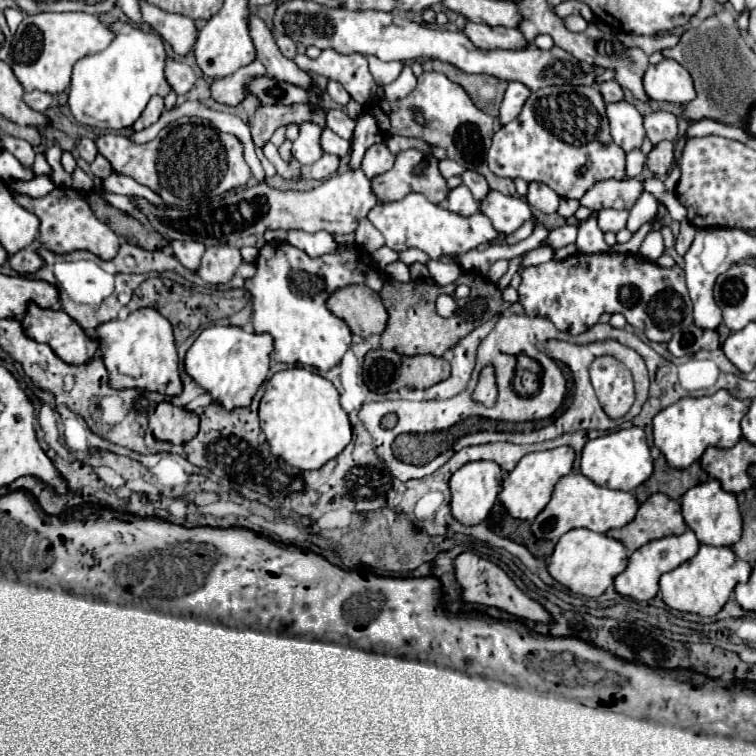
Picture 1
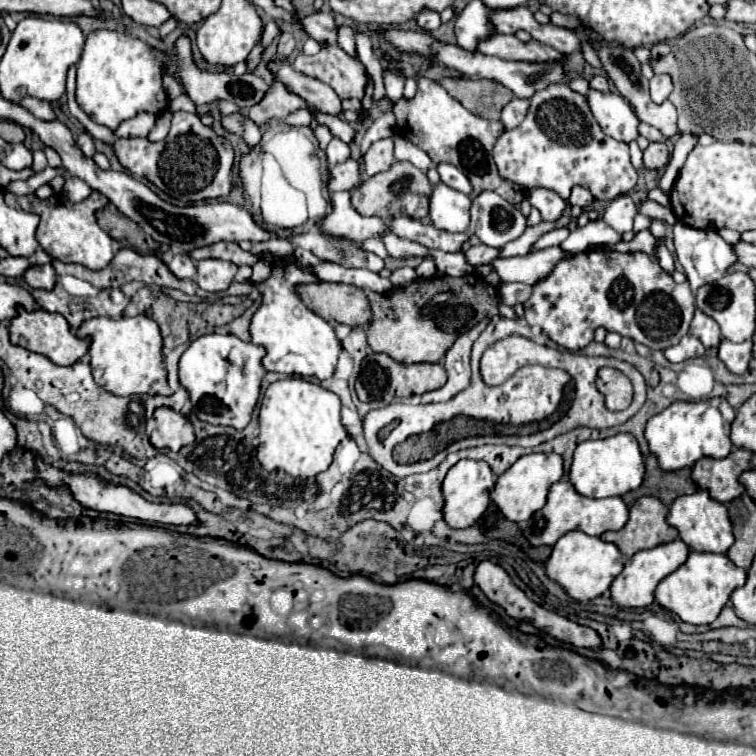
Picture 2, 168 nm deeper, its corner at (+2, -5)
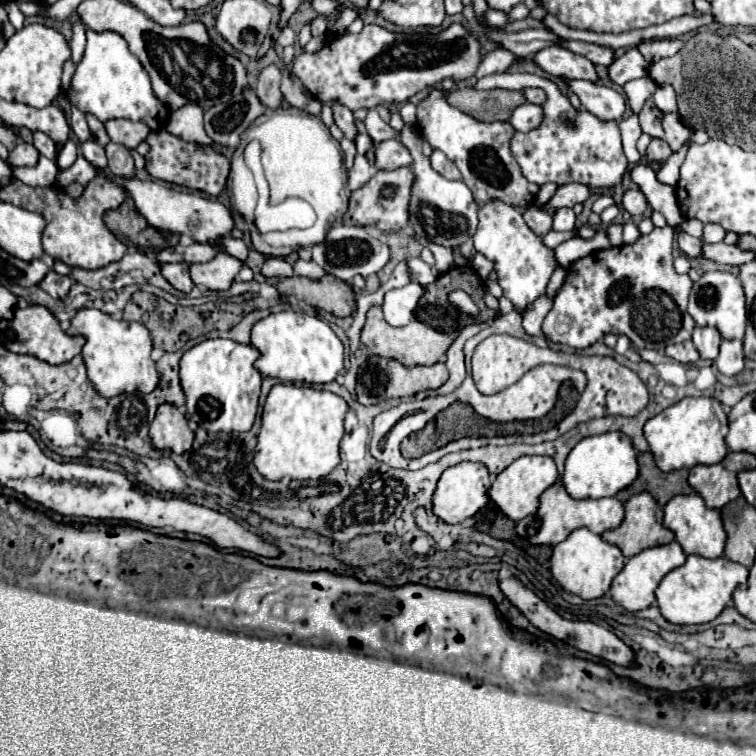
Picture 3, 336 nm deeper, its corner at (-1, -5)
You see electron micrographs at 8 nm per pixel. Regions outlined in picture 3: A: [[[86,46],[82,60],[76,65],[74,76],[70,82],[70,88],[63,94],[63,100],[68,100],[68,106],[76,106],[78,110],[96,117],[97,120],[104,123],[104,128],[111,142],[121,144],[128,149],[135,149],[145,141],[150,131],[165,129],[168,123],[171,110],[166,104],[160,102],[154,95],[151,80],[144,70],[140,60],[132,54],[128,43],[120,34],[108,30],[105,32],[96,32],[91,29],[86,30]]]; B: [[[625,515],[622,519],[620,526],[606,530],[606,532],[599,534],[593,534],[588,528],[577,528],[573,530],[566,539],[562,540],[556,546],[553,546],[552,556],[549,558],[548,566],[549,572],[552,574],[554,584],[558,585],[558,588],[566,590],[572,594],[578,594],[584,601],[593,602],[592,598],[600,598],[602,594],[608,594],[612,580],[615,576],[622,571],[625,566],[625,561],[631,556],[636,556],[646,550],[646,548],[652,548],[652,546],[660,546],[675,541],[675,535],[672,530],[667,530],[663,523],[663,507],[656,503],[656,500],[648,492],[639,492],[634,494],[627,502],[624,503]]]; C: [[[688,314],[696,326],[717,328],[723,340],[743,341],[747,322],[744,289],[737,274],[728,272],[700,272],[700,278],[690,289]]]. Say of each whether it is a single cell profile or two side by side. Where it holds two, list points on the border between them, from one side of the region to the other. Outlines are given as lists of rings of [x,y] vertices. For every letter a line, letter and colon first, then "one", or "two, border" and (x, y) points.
A: two, border (103, 122), (112, 117), (124, 117), (142, 121), (151, 130)
B: two, border (601, 535), (603, 539), (613, 543), (627, 558)
C: one

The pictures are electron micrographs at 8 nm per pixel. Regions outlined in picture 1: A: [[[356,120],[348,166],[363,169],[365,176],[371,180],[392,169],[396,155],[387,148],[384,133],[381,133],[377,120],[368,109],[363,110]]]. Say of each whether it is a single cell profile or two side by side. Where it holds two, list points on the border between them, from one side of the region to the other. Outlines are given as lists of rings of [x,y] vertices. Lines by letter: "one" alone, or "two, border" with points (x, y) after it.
A: two, border (384, 138), (382, 141), (375, 142), (364, 153), (360, 167)

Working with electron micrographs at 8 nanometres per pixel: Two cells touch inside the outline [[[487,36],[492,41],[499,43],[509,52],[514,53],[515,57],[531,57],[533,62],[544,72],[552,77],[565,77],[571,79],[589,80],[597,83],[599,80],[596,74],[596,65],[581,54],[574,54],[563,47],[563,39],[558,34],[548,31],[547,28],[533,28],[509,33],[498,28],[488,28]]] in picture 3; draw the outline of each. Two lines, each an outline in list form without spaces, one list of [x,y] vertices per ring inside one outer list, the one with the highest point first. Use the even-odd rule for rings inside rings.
[[[488,28],[487,36],[492,41],[499,43],[509,52],[514,53],[515,57],[535,56],[552,46],[563,47],[563,39],[558,34],[548,31],[547,28],[533,28],[509,33],[498,28]]]
[[[552,46],[533,56],[533,62],[552,77],[589,80],[597,83],[596,65],[581,54],[564,47]]]

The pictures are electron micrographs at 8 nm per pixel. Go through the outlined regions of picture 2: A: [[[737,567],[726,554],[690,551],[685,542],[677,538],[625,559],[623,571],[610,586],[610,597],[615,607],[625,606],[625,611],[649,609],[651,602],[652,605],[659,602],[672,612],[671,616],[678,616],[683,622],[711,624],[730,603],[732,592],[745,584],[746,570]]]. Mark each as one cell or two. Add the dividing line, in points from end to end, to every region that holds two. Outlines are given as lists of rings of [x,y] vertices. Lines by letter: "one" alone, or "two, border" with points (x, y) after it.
A: two, border (690, 551), (686, 560), (671, 571), (656, 586), (653, 593), (655, 603)

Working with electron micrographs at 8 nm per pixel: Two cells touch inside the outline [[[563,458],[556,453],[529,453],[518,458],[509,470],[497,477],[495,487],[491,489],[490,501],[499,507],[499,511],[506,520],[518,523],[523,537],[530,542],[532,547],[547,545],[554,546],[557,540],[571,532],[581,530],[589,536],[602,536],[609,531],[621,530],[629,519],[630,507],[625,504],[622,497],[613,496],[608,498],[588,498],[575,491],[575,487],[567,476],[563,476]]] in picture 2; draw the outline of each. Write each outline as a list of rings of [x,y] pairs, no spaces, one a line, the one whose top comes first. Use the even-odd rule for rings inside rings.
[[[529,453],[518,458],[509,470],[497,477],[495,487],[491,489],[490,501],[499,507],[506,520],[523,523],[530,520],[547,503],[551,486],[563,476],[563,458],[556,453]]]
[[[562,476],[559,482],[553,483],[547,496],[547,503],[541,510],[535,512],[530,520],[520,523],[523,537],[530,542],[532,547],[547,545],[554,546],[557,540],[571,532],[581,530],[589,536],[602,536],[609,531],[621,530],[629,519],[630,507],[625,504],[622,497],[613,496],[608,498],[588,498],[575,491],[575,487],[567,476]]]

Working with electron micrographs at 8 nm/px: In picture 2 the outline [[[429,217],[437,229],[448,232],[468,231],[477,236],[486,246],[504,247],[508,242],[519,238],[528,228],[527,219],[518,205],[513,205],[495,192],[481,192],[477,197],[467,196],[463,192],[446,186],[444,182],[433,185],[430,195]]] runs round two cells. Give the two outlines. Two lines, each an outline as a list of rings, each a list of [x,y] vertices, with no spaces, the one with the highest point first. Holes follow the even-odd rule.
[[[444,182],[433,185],[429,220],[437,229],[448,232],[468,231],[470,207],[471,198],[467,194],[446,186]]]
[[[481,192],[477,197],[471,197],[470,223],[468,233],[477,236],[486,246],[504,247],[508,242],[519,238],[528,228],[528,217],[522,214],[518,205],[513,205],[495,192]]]

